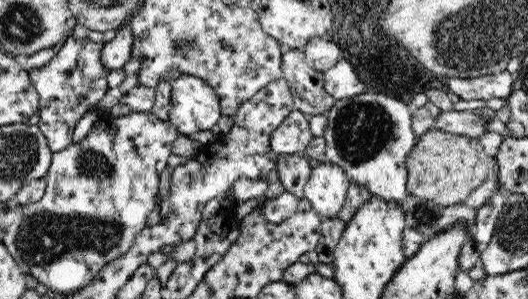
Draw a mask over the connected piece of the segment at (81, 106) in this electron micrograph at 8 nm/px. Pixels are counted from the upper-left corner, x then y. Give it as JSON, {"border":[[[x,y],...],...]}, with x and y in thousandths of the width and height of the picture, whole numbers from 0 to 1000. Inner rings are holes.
{"border":[[[136,120],[123,127],[112,147],[106,184],[97,191],[83,224],[64,224],[53,234],[61,288],[74,318],[70,411],[76,441],[83,448],[95,508],[125,498],[136,482],[136,438],[159,378],[174,358],[184,358],[186,341],[201,304],[201,234],[189,207],[189,177],[197,140],[174,140],[169,127],[142,130]]]}

